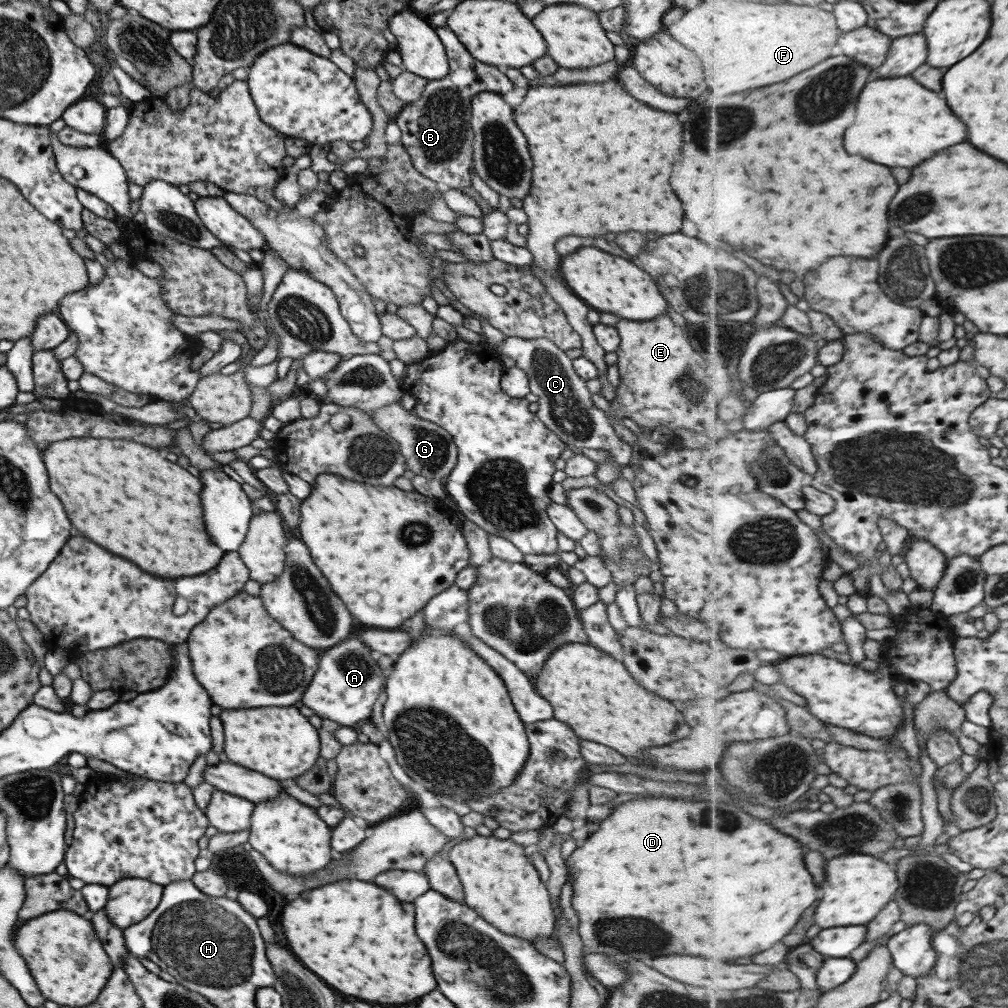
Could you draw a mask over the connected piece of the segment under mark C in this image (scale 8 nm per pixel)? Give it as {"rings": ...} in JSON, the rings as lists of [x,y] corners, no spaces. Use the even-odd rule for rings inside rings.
{"rings":[[[506,337],[505,344],[493,348],[496,354],[501,350],[504,355],[516,362],[516,365],[527,375],[531,394],[537,396],[537,418],[547,430],[564,444],[575,448],[591,448],[606,450],[615,462],[627,465],[631,458],[631,447],[619,439],[611,426],[606,414],[593,406],[591,393],[585,382],[574,371],[572,360],[548,338],[520,339]]]}

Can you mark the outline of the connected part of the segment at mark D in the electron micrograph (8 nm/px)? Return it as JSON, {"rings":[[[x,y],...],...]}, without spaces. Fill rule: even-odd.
{"rings":[[[641,798],[641,800],[629,800],[621,806],[613,808],[607,818],[599,822],[599,828],[586,837],[587,840],[575,848],[566,860],[566,866],[571,872],[571,908],[575,911],[578,920],[578,935],[583,946],[581,954],[603,954],[613,957],[625,956],[625,958],[657,958],[667,954],[689,954],[689,956],[701,956],[707,960],[733,960],[733,958],[745,958],[755,956],[759,952],[765,952],[773,948],[777,942],[781,942],[801,920],[803,912],[819,900],[819,890],[815,886],[815,880],[811,872],[805,868],[805,852],[799,842],[795,842],[789,836],[779,834],[773,826],[767,826],[763,820],[749,816],[743,812],[743,820],[731,828],[729,824],[705,824],[695,822],[687,816],[685,804],[679,800],[661,800],[661,798]]]}

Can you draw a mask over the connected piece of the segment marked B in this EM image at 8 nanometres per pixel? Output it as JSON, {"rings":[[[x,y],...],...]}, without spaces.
{"rings":[[[435,27],[434,31],[444,48],[449,71],[443,79],[427,82],[418,100],[405,103],[395,116],[394,123],[400,130],[400,142],[417,173],[443,188],[471,187],[473,140],[473,131],[470,127],[471,97],[485,91],[501,96],[503,92],[509,92],[513,84],[497,68],[473,60],[467,54],[467,50],[457,42],[457,38],[449,28]]]}

